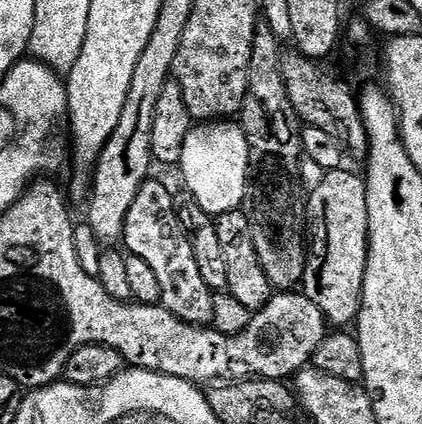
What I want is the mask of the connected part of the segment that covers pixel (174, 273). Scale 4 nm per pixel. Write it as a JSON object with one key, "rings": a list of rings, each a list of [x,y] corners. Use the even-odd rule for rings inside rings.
{"rings":[[[155,180],[146,181],[142,184],[138,196],[134,196],[134,205],[130,208],[129,215],[126,216],[122,246],[128,254],[138,256],[142,260],[146,260],[146,264],[150,264],[150,269],[154,271],[154,277],[158,280],[160,289],[159,305],[174,312],[174,316],[178,316],[178,320],[189,322],[192,326],[208,326],[211,323],[214,292],[208,287],[206,280],[202,280],[198,260],[194,260],[194,248],[190,248],[190,240],[176,215],[176,198],[162,183],[155,182]]]}

